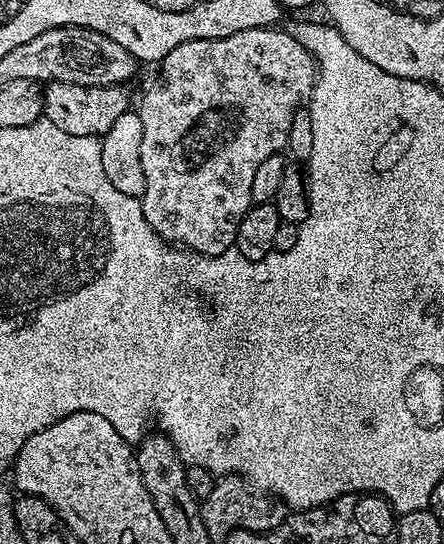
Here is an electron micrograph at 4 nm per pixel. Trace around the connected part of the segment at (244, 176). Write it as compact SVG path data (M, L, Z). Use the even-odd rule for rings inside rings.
M267 28L267 29L264 29L264 30L249 30L249 31L248 31L248 32L236 32L236 36L224 36L224 37L223 37L223 38L217 38L217 39L216 39L216 40L188 40L188 41L187 41L187 42L182 42L182 43L180 43L180 44L179 44L179 45L178 45L178 46L177 46L177 47L176 47L176 48L172 48L172 52L168 52L168 56L164 56L164 57L163 57L163 58L162 58L162 61L161 61L161 63L160 63L160 65L159 65L159 66L158 66L158 67L157 67L157 70L158 70L158 79L156 79L156 80L155 80L155 82L154 82L154 83L152 83L152 84L151 84L151 86L150 86L150 87L148 87L148 88L147 88L147 90L146 90L146 95L144 95L144 96L143 96L143 98L142 98L142 103L140 103L140 104L139 104L139 106L138 106L138 103L137 103L137 106L136 106L136 113L138 113L138 115L139 115L139 116L140 116L140 124L141 124L141 125L142 125L142 127L143 127L143 128L144 128L144 137L143 137L143 139L141 139L141 140L140 140L140 164L141 164L141 167L142 167L142 168L144 168L144 188L145 188L145 189L146 189L146 190L145 190L145 192L143 192L143 194L142 194L142 197L141 197L141 199L140 199L140 201L141 201L141 204L142 204L142 211L143 211L143 212L144 212L144 220L148 220L148 224L149 224L149 225L150 225L150 226L151 226L151 227L152 227L152 229L153 229L153 230L155 230L155 231L156 231L156 233L157 233L157 234L159 234L159 236L160 236L160 237L162 237L162 238L163 238L163 240L165 240L165 242L168 242L168 243L171 243L171 244L173 244L173 245L174 245L174 246L175 246L175 247L178 247L178 248L185 248L185 249L188 249L188 250L193 250L193 251L194 251L194 253L196 253L196 254L207 254L207 255L208 255L208 256L216 256L216 255L217 255L217 254L223 254L223 252L224 252L224 251L226 251L226 250L229 250L229 249L231 249L231 247L233 247L233 246L234 246L234 241L235 241L235 240L236 240L236 232L237 232L237 231L238 231L238 225L239 225L239 224L240 224L240 220L244 220L244 216L245 216L245 215L246 215L246 214L247 214L247 213L248 213L248 212L249 212L249 210L250 210L250 207L251 207L251 205L252 205L252 180L253 180L253 179L254 179L254 177L255 177L255 176L256 176L256 168L260 168L260 164L264 164L264 160L268 160L268 156L272 156L272 155L273 155L273 154L280 154L280 153L283 153L283 151L285 151L285 150L286 150L286 141L287 141L287 140L288 140L288 128L292 128L292 116L296 116L296 112L297 112L297 111L298 111L298 110L301 110L301 109L303 109L303 107L305 107L305 106L306 106L306 105L307 105L307 103L309 103L309 101L310 101L310 95L311 95L311 94L313 94L313 93L314 93L314 80L315 80L315 78L317 78L317 76L318 76L318 68L317 68L317 65L316 65L316 63L315 63L315 60L314 60L314 57L313 57L313 56L311 56L311 54L310 54L310 53L309 53L309 52L308 52L308 48L304 48L304 44L300 44L300 40L296 40L296 39L295 39L295 38L294 38L294 37L292 37L292 35L290 35L290 33L289 33L289 32L287 32L287 31L286 31L286 30L285 30L285 29L282 29L282 28Z

